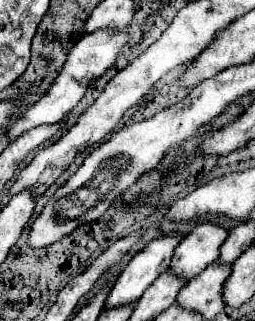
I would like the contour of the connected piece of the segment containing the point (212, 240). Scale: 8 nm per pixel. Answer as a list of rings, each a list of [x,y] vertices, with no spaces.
[[[201,223],[193,227],[193,231],[175,249],[169,271],[191,281],[199,271],[219,257],[219,247],[225,243],[227,235],[229,231],[215,223]]]

